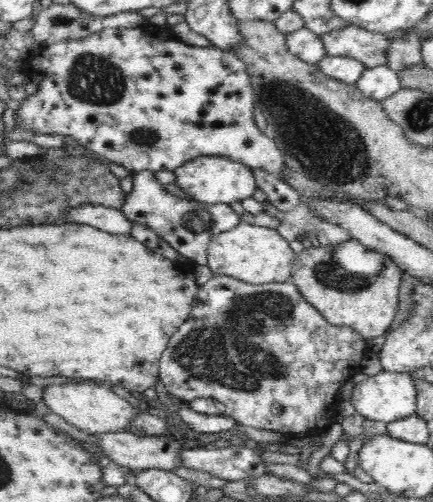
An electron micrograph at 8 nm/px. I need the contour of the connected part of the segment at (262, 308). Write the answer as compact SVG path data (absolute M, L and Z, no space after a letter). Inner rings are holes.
M214 275L198 288L198 293L192 302L189 318L181 324L181 328L169 339L169 344L165 347L165 352L160 358L159 376L171 396L179 397L187 402L196 398L209 397L223 404L226 407L225 415L236 420L237 423L243 424L243 426L282 432L286 437L303 436L311 430L327 429L335 420L339 419L337 406L341 402L341 384L354 374L362 372L363 360L375 357L366 341L367 339L351 327L332 325L327 322L324 316L300 295L297 287L290 280L281 283L247 284L237 278ZM274 402L283 406L280 415L271 413L271 405Z

